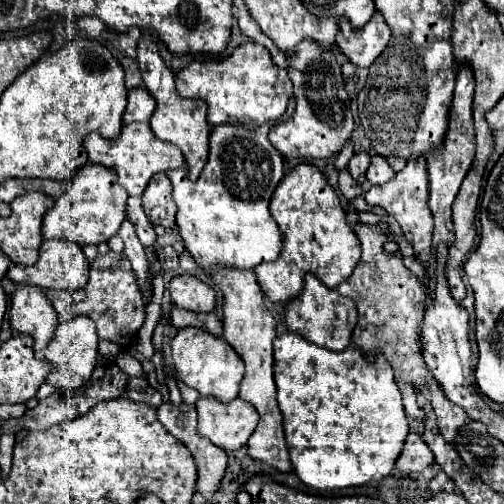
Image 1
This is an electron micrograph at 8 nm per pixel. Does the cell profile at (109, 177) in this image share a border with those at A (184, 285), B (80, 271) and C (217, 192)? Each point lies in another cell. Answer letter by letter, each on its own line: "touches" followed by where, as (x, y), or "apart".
A: apart
B: touches (63, 239)
C: apart

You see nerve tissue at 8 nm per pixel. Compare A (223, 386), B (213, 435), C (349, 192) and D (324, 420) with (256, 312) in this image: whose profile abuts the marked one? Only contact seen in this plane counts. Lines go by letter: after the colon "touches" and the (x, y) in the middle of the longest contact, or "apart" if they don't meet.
A: touches (241, 359)
B: touches (255, 411)
C: apart
D: touches (279, 406)

